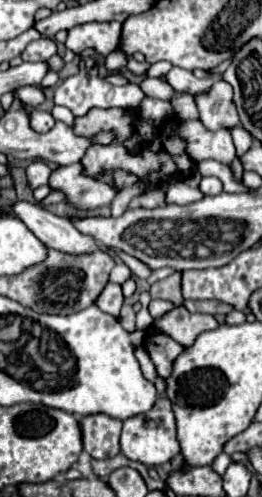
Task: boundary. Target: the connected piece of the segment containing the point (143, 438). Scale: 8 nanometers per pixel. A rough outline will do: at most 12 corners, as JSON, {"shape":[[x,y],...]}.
{"shape":[[170,399],[128,417],[120,447],[148,467],[180,453]]}

